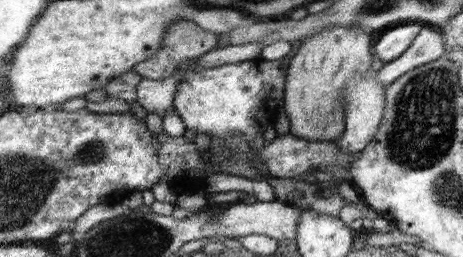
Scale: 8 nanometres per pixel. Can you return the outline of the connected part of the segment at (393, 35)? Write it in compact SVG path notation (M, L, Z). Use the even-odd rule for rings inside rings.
M415 22L414 24L403 24L403 26L397 26L389 28L381 37L379 42L375 43L375 56L383 63L389 63L389 61L395 61L405 53L405 50L411 46L411 43L421 29L423 23Z

